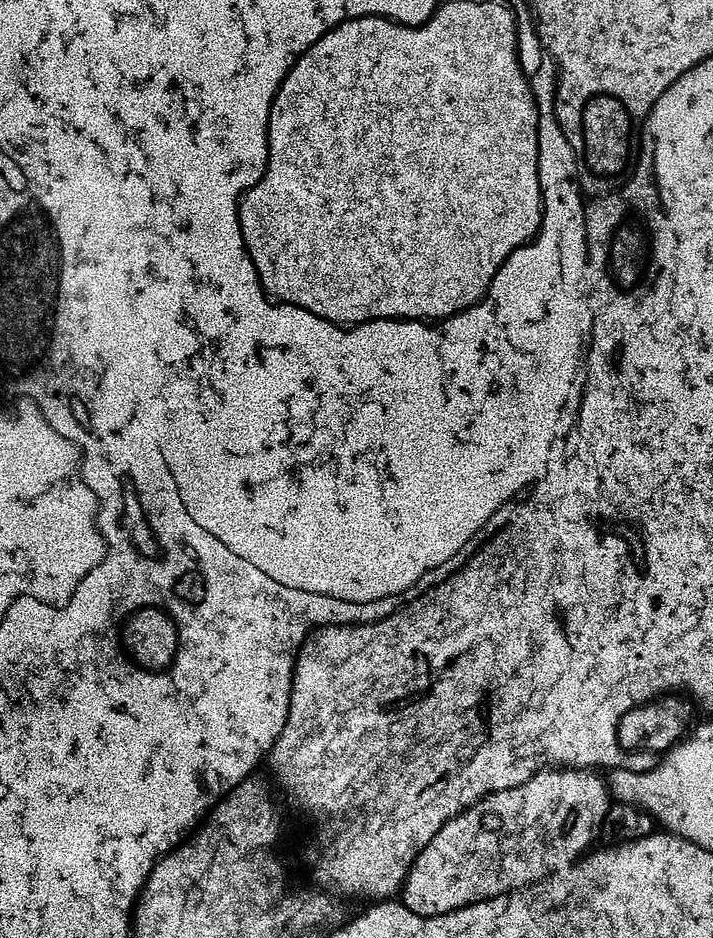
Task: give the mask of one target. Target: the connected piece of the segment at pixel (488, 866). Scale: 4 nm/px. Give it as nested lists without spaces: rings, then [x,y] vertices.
[[[568,770],[563,774],[541,774],[530,782],[526,782],[521,788],[515,788],[512,792],[505,792],[503,796],[489,796],[482,803],[475,804],[473,808],[469,808],[461,816],[454,818],[436,835],[434,842],[430,842],[430,846],[426,846],[426,850],[422,850],[420,857],[412,863],[412,869],[408,871],[408,879],[402,885],[402,891],[404,891],[402,903],[404,907],[410,909],[415,916],[423,916],[425,918],[449,916],[451,912],[460,912],[464,908],[475,909],[477,906],[480,906],[476,904],[484,904],[487,900],[501,899],[500,901],[503,901],[513,894],[531,890],[551,880],[553,876],[563,872],[565,868],[572,867],[593,847],[593,845],[591,846],[592,839],[595,838],[596,831],[599,830],[600,823],[603,822],[604,815],[608,812],[610,792],[606,784],[603,784],[596,776],[599,775],[593,774],[591,771],[577,772],[575,770]]]

